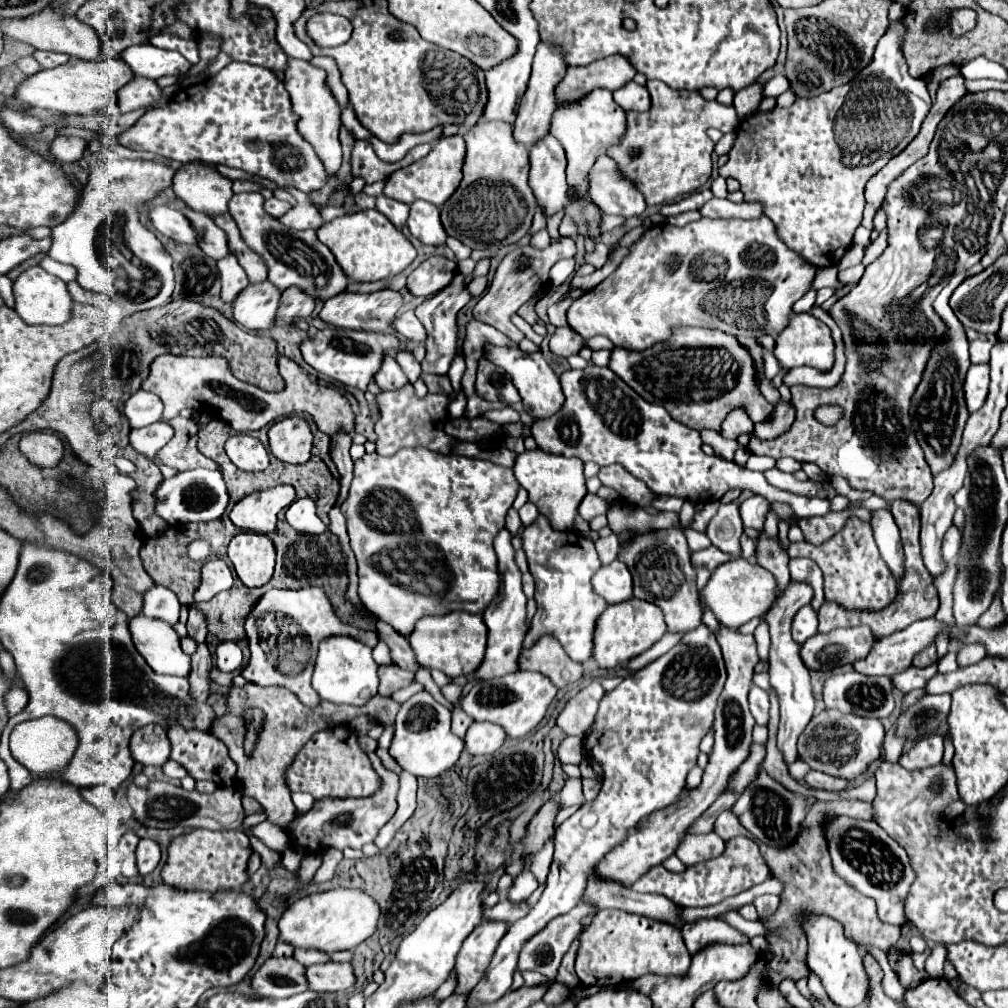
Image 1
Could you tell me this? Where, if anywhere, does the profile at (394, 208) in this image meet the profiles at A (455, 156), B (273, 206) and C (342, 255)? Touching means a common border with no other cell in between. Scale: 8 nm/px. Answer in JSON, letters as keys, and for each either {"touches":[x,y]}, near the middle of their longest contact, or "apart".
{"A":{"touches":[395,199]},"B":"apart","C":{"touches":[388,219]}}

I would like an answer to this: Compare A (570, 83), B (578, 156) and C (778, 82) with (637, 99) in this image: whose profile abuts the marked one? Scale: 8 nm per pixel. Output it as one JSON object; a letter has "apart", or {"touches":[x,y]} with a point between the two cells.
{"A":{"touches":[623,85]},"B":{"touches":[618,103]},"C":"apart"}

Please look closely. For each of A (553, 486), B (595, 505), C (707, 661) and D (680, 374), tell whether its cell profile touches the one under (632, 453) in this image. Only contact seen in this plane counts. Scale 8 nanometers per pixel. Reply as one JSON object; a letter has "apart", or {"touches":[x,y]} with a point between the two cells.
{"A":{"touches":[560,455]},"B":"apart","C":"apart","D":{"touches":[650,401]}}

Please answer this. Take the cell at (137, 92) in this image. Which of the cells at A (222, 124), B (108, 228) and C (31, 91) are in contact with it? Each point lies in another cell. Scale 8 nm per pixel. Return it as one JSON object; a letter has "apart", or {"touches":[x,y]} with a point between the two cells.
{"A":{"touches":[156,107]},"B":"apart","C":{"touches":[119,88]}}

